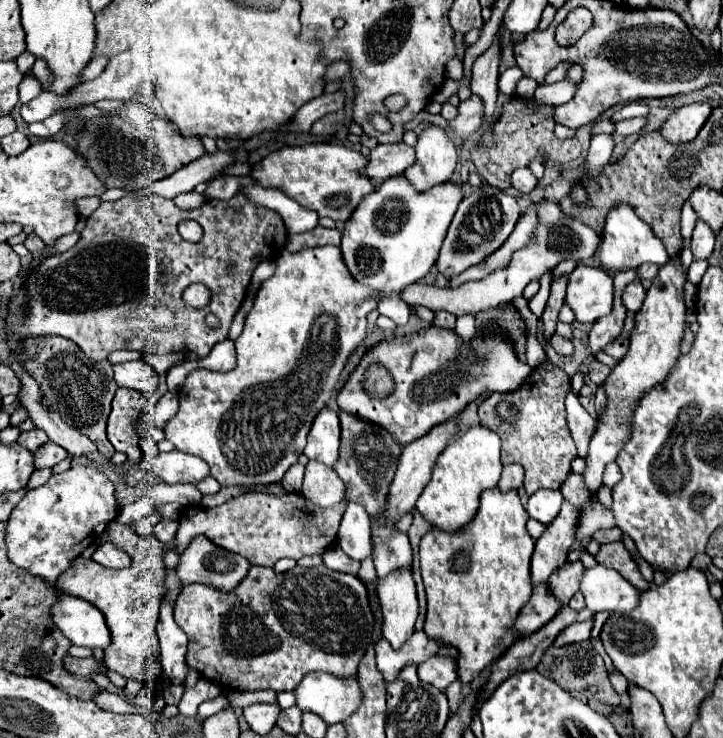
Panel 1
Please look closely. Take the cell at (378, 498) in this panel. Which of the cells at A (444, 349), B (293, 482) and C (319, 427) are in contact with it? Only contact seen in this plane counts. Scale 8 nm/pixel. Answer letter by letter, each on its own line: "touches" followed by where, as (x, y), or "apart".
A: touches (374, 422)
B: apart
C: touches (340, 440)

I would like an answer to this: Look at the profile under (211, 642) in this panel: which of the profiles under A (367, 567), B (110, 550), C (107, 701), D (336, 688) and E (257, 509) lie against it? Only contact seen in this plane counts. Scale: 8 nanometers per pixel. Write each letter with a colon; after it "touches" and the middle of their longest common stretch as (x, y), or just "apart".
A: touches (361, 580)
B: apart
C: apart
D: touches (324, 672)
E: touches (261, 565)

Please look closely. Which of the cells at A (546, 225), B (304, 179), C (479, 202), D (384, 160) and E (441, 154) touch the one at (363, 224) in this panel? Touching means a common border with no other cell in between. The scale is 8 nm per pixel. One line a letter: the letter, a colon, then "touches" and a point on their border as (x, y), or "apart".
A: touches (403, 290)
B: touches (360, 202)
C: touches (447, 229)
D: touches (387, 179)
E: touches (418, 190)

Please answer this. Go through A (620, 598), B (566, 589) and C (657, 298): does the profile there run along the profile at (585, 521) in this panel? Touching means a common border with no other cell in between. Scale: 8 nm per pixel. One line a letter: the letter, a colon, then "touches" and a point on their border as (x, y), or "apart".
A: apart
B: apart
C: touches (586, 484)

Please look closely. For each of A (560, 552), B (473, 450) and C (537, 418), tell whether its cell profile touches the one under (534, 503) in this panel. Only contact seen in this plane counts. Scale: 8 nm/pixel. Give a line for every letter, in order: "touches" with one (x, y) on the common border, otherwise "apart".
A: touches (557, 514)
B: apart
C: touches (544, 488)

